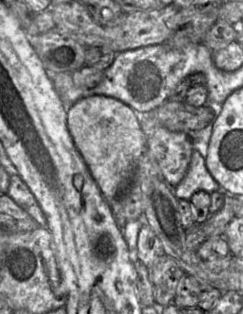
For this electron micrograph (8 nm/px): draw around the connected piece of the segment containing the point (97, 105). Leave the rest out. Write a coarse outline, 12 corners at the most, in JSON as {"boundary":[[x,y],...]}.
{"boundary":[[93,95],[67,128],[106,201],[146,151],[139,114]]}

